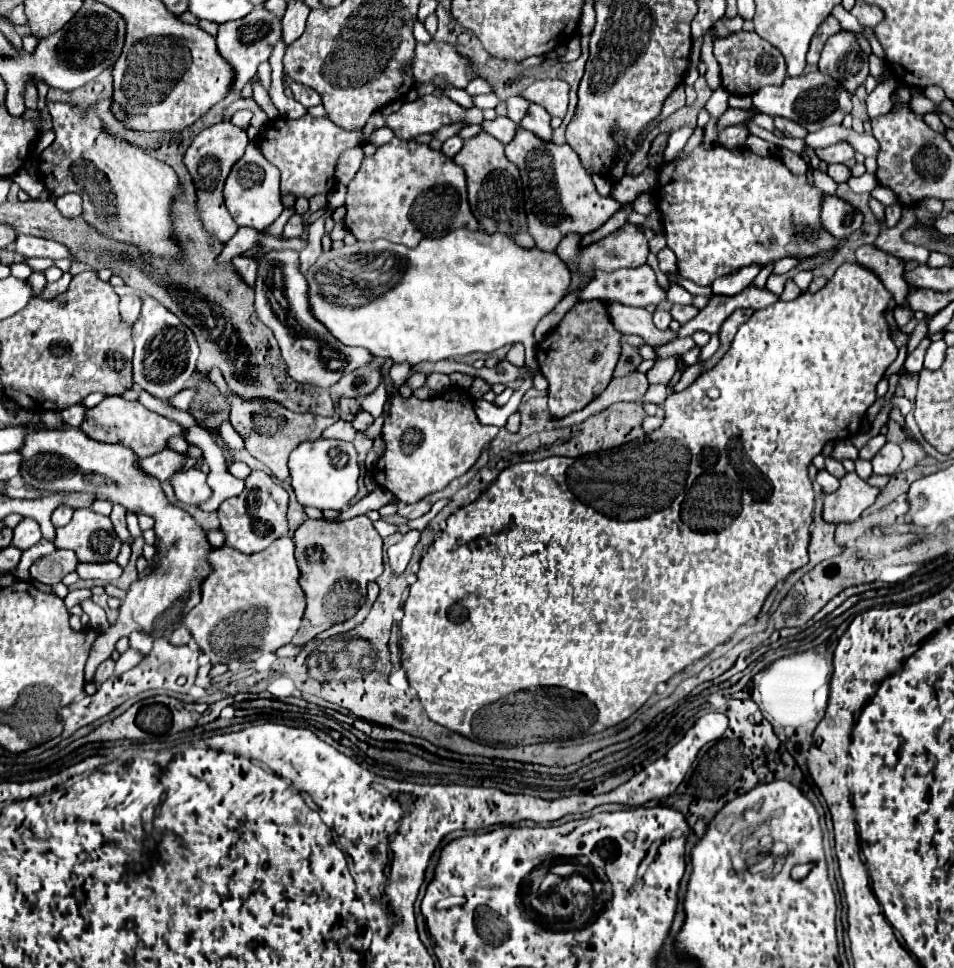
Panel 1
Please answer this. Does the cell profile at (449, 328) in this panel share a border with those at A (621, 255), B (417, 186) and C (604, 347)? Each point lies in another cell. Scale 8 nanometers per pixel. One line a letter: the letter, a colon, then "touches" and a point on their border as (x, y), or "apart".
A: touches (559, 257)
B: touches (420, 241)
C: touches (536, 357)

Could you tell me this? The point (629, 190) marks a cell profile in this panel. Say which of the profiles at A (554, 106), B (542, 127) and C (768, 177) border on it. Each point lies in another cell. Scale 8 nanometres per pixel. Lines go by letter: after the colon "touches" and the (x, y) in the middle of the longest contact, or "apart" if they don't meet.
A: apart
B: apart
C: touches (656, 180)

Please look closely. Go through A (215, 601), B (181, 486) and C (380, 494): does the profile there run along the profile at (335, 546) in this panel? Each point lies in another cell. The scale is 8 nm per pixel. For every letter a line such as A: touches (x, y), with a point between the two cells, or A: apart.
A: touches (299, 576)
B: apart
C: touches (343, 520)

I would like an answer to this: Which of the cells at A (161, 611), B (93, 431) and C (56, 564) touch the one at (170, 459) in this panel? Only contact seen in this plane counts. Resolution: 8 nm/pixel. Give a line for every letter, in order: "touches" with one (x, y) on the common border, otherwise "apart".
A: touches (146, 472)
B: touches (153, 454)
C: apart

